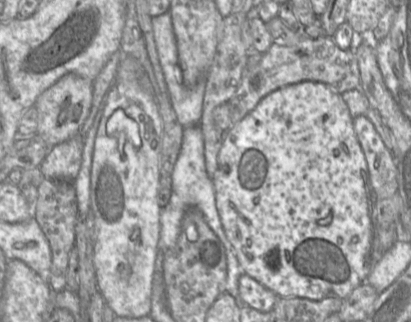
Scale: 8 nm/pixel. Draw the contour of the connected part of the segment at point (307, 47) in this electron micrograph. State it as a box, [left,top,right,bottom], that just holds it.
[228,36,360,124]

